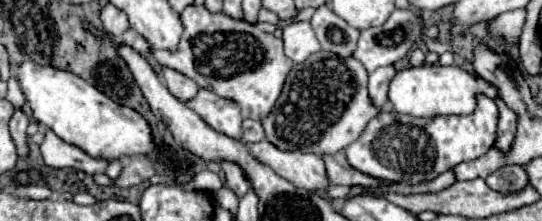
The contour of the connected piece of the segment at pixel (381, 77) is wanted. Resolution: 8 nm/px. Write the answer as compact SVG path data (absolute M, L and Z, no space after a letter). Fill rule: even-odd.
M393 65L388 66L388 68L378 68L376 72L370 74L370 80L368 80L370 98L382 110L390 110L386 94L388 94L388 80L392 80L392 76L396 76L396 68Z

